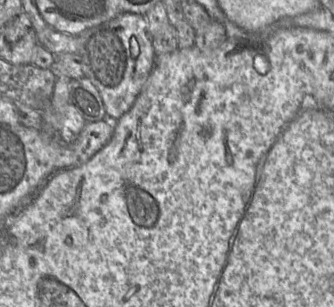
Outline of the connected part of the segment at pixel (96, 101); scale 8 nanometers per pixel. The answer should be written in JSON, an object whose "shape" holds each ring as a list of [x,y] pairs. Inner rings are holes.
{"shape":[[[87,77],[70,81],[70,103],[87,123],[106,119],[106,110],[98,89]]]}

